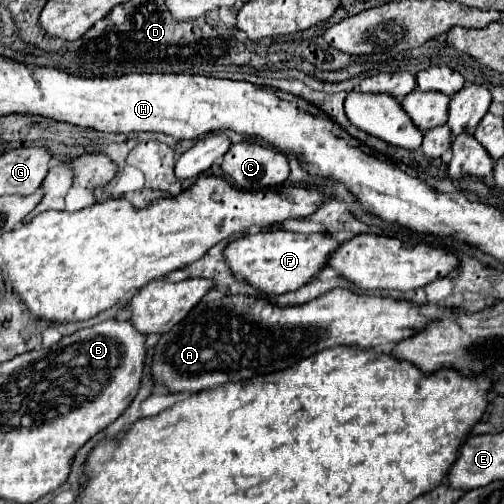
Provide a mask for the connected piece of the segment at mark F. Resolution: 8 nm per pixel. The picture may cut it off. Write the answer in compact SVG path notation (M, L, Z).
M272 230L272 232L244 234L236 238L226 246L224 260L236 278L260 290L262 296L278 296L308 284L312 276L326 266L330 252L334 252L338 244L340 242L330 238L330 234L296 234L296 232Z

